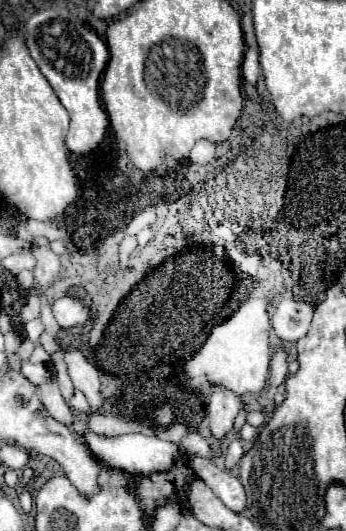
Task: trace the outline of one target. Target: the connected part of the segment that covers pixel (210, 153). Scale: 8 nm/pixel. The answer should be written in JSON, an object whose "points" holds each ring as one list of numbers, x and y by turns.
{"points":[[199,140,190,152,190,163,204,165,211,162,215,156,215,149,216,145,208,140]]}

